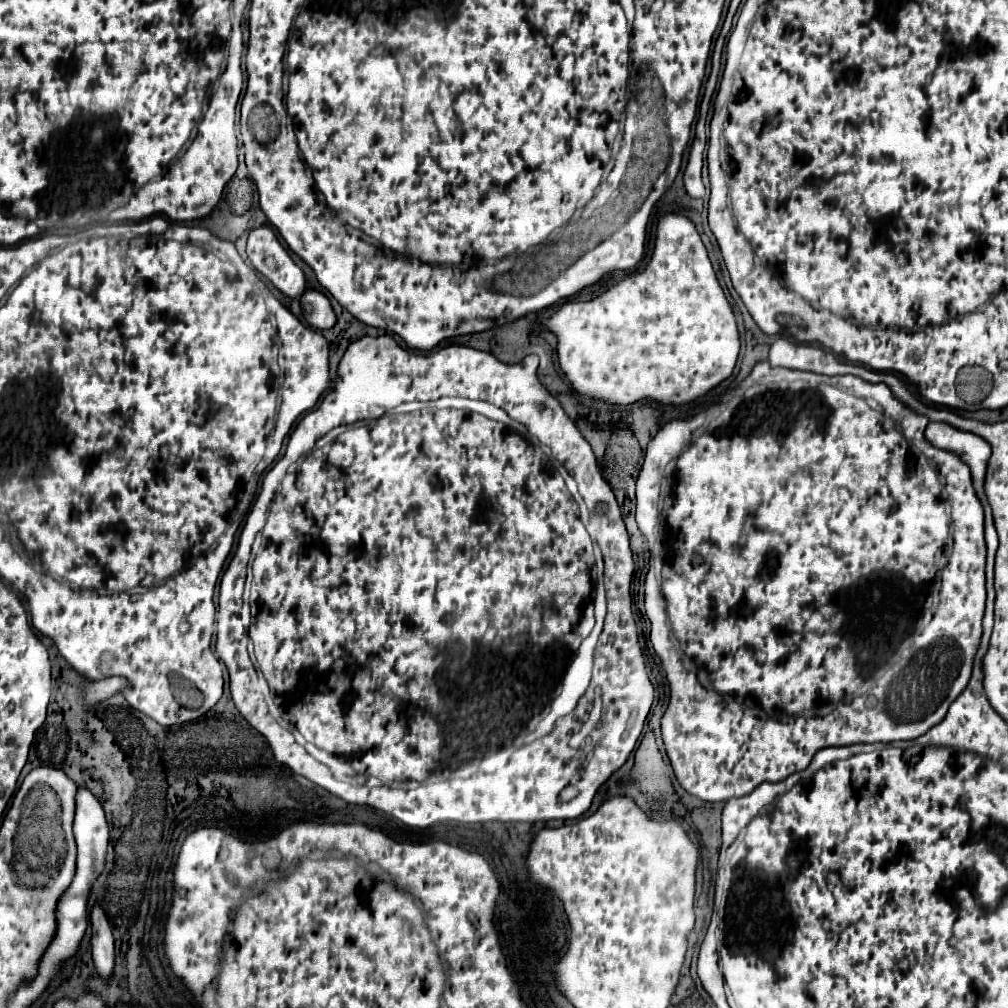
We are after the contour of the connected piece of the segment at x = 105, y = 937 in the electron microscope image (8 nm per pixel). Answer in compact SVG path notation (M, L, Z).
M95 905L91 911L91 927L93 927L91 953L93 953L95 971L99 973L101 979L109 979L115 965L115 945L113 945L111 925L105 917L105 911L99 905Z

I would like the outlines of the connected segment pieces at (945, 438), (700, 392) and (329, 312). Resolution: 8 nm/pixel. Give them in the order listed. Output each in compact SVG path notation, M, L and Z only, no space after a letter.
M929 423L925 429L925 439L933 447L959 455L959 459L963 459L963 463L971 467L975 493L983 501L983 475L987 471L987 459L991 455L991 447L985 443L985 439L979 439L973 433L963 433L945 423Z
M667 213L659 219L657 225L657 235L655 235L655 247L653 247L653 255L647 263L647 267L635 275L629 275L621 281L617 281L613 287L609 287L607 291L603 291L599 297L591 299L591 301L571 301L569 305L561 305L559 311L555 311L549 319L545 319L545 323L541 323L547 331L555 333L559 343L557 343L557 357L559 357L559 367L563 369L565 377L571 381L573 389L585 397L603 401L607 405L633 405L639 401L655 401L661 405L685 405L691 403L699 397L703 397L705 393L709 393L711 389L715 389L719 383L723 383L727 377L731 377L737 357L739 357L739 329L737 329L737 321L733 315L733 309L715 277L715 271L711 267L711 261L707 257L707 249L693 225L691 219L677 215L677 213Z
M305 291L305 295L301 295L301 307L305 321L315 329L331 329L337 323L329 299L319 291Z

